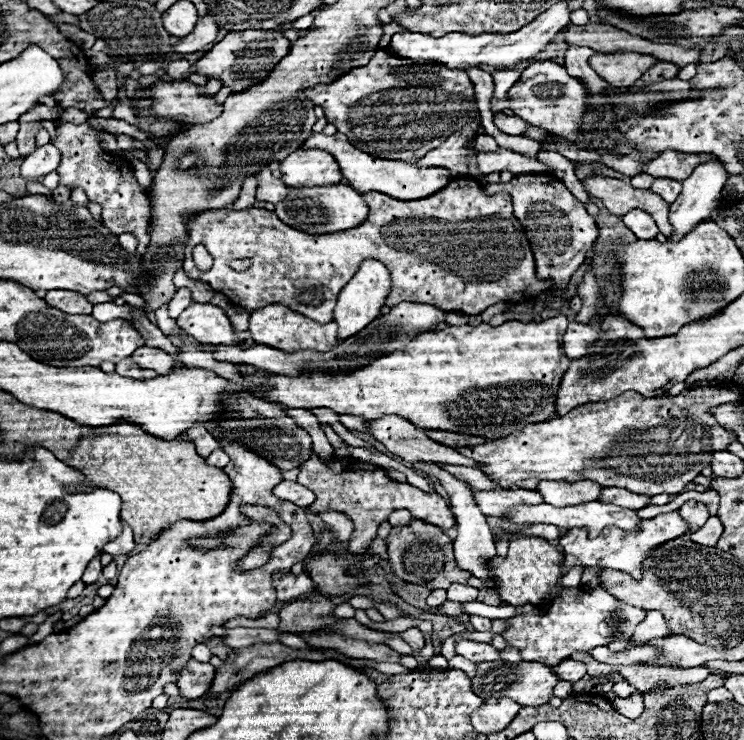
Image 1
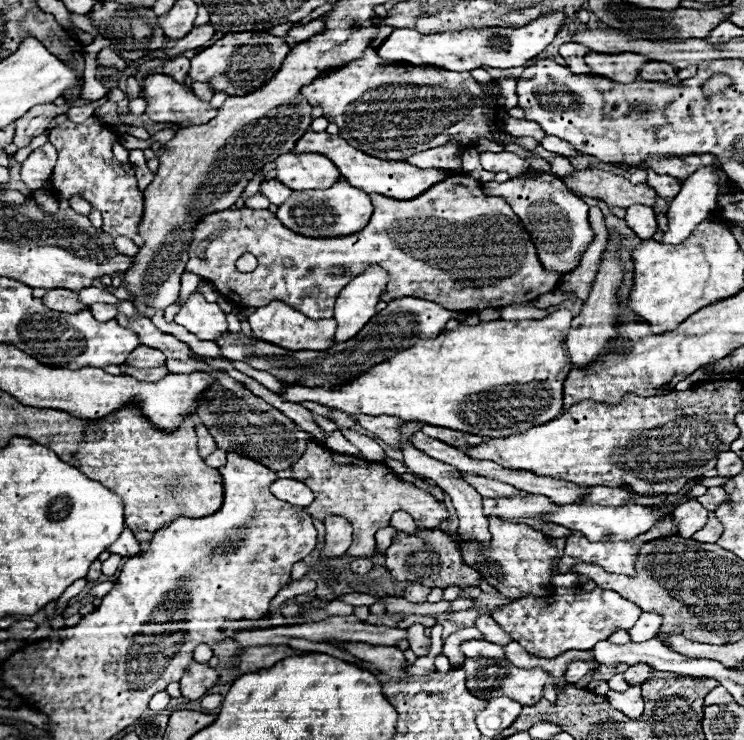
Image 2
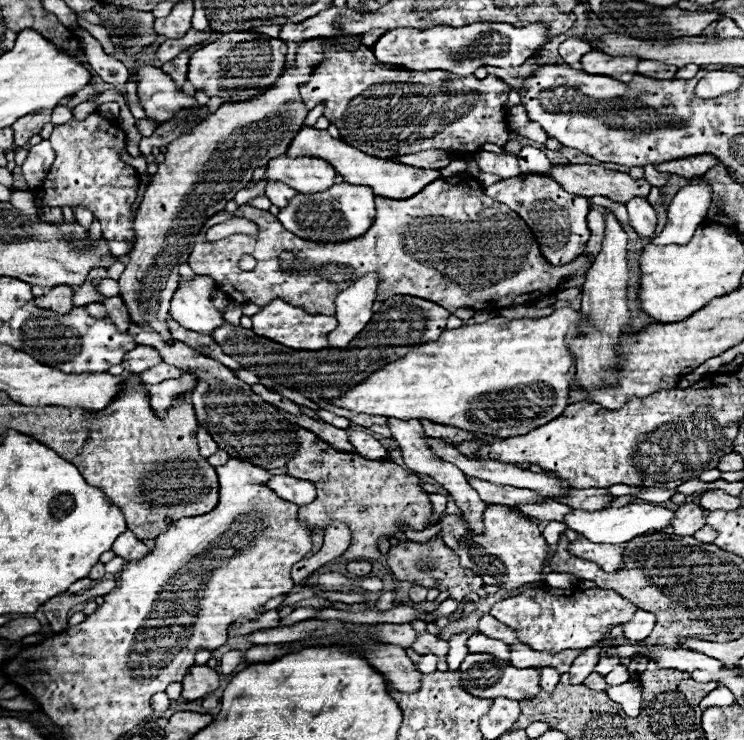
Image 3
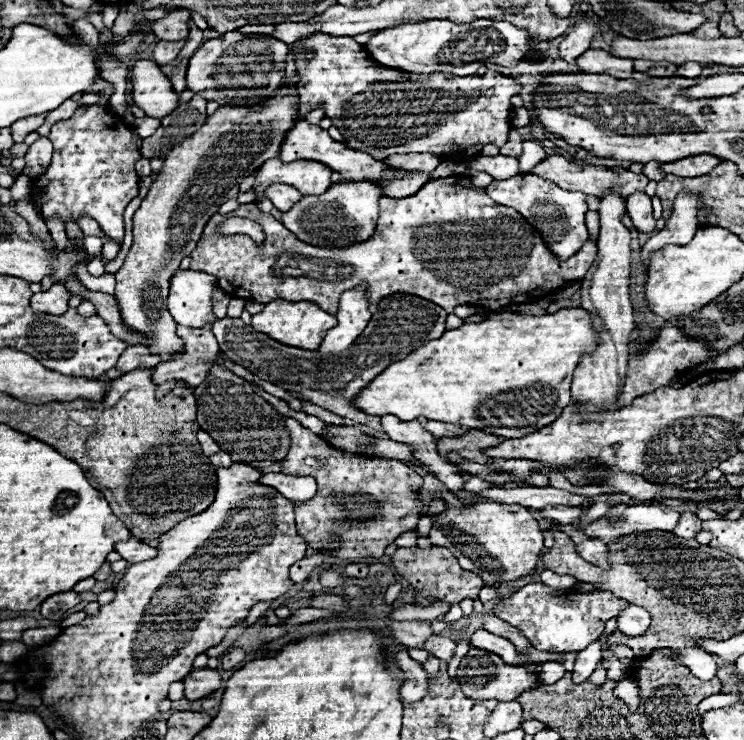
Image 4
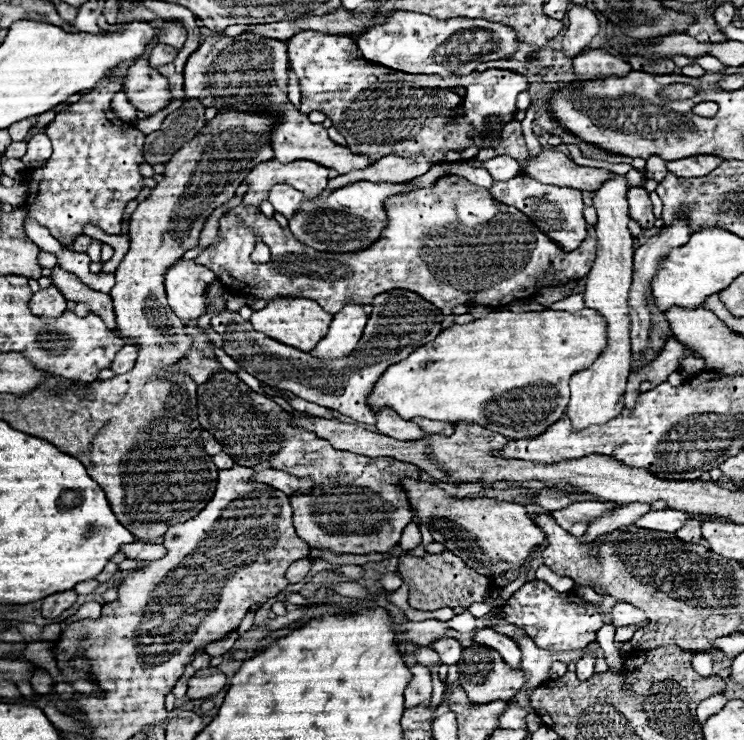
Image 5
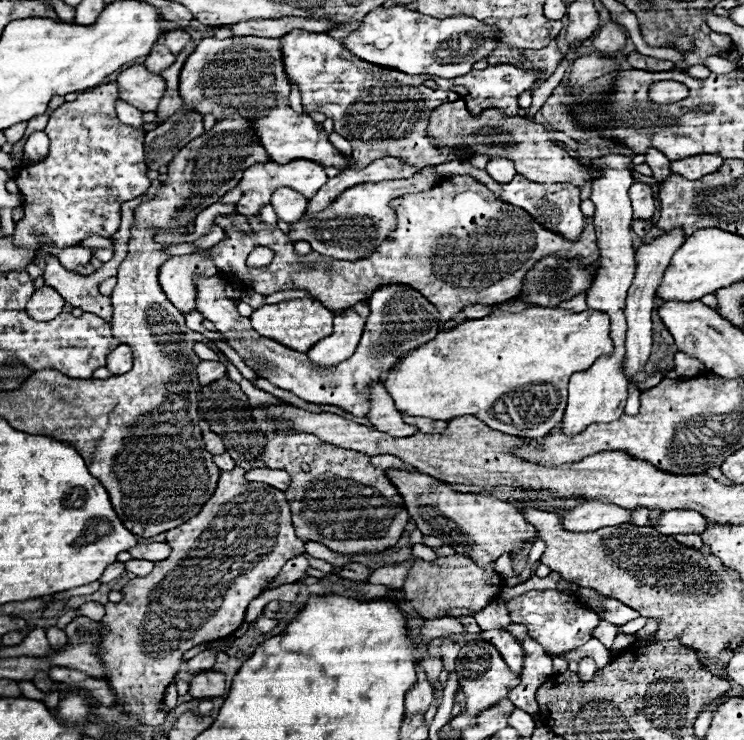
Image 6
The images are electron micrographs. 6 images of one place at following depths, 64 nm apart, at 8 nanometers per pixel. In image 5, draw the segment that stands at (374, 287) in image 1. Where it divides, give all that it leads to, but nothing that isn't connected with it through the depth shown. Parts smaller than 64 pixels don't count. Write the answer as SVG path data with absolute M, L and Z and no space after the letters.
M348 304L338 314L334 314L334 322L330 324L330 332L316 344L316 350L310 354L320 360L336 360L352 354L356 348L362 330L366 326L368 314L362 312L362 304Z

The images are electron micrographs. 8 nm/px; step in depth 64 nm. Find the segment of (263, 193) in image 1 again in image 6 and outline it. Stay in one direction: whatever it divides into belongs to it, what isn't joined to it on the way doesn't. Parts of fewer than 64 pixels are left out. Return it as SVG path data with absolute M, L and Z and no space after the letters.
M280 188L272 194L272 202L274 212L278 214L280 220L294 224L296 220L300 220L306 212L308 206L308 198L304 198L302 194L296 194L296 190L288 190L288 188Z

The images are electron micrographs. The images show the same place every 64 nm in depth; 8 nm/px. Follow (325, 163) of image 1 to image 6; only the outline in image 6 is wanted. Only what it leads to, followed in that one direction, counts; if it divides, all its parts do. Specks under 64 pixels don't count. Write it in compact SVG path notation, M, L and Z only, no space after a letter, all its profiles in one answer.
M292 160L288 164L276 164L276 162L256 164L248 170L244 170L242 180L238 182L238 188L242 188L242 192L244 192L240 202L238 202L238 212L244 214L244 216L258 214L266 204L270 204L270 196L280 186L294 188L296 192L304 194L306 198L312 198L316 194L316 190L320 190L320 186L324 186L324 182L328 182L324 168L318 162L312 162L312 160Z

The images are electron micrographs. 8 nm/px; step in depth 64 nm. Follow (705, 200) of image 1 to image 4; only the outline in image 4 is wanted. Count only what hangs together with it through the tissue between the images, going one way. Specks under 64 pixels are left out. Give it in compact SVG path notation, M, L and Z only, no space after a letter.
M690 192L678 194L678 198L674 200L672 216L666 222L666 226L662 230L658 230L640 250L640 262L642 262L644 270L648 270L650 254L654 254L656 250L662 250L666 244L682 246L682 244L690 242L690 238L698 230L698 222L696 222L698 206L700 206L700 196L690 194Z

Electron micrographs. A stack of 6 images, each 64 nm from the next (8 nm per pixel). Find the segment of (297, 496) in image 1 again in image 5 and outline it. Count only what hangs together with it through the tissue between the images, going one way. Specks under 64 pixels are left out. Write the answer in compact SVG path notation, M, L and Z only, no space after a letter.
M272 468L262 470L262 472L256 472L256 474L252 476L252 480L262 482L262 484L268 484L268 486L272 486L272 488L276 488L276 490L282 490L284 494L292 494L292 492L296 492L296 490L304 490L304 492L306 492L306 490L312 490L312 482L310 482L310 480L306 480L306 478L296 478L296 476L288 474L288 472L272 470Z

